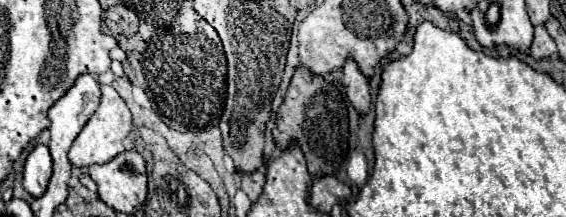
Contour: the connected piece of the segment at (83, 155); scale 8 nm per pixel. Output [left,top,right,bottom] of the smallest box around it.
[69,85,133,167]

